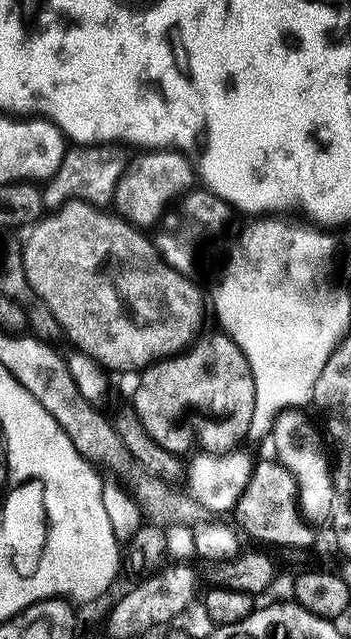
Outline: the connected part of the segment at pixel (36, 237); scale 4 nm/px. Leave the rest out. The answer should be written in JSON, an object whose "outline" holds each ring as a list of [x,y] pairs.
{"outline":[[[72,199],[69,203],[64,203],[62,207],[50,210],[48,214],[38,219],[28,228],[27,234],[29,236],[23,239],[22,263],[25,266],[26,280],[30,283],[34,296],[51,311],[64,336],[67,335],[74,343],[73,347],[78,352],[89,355],[101,367],[110,372],[113,370],[140,373],[146,367],[150,367],[152,363],[157,362],[158,359],[166,359],[170,355],[184,350],[196,338],[197,329],[201,325],[201,318],[204,317],[205,311],[207,315],[206,296],[204,294],[201,296],[200,289],[189,280],[190,276],[186,272],[177,270],[172,262],[164,263],[161,260],[164,259],[162,252],[154,246],[154,240],[150,236],[145,236],[148,234],[144,230],[134,227],[128,219],[121,218],[112,210],[102,209],[96,203],[85,203],[81,199]]]}

